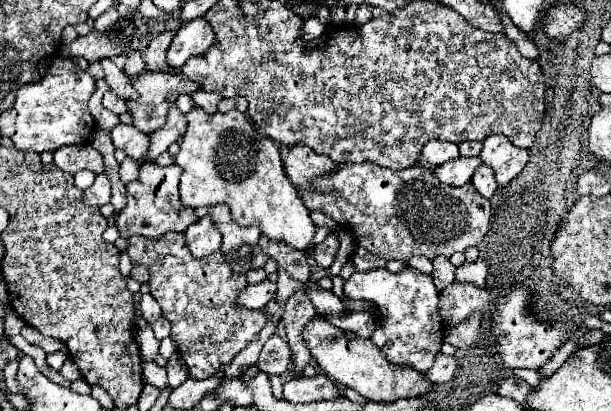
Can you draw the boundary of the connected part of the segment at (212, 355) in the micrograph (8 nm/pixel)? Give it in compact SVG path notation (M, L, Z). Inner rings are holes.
M165 233L161 241L131 237L127 255L133 265L149 267L151 295L161 305L163 317L171 323L171 339L177 343L191 379L207 379L217 367L229 365L265 327L267 321L261 311L235 309L233 301L237 299L237 293L247 287L247 281L245 275L233 273L229 265L225 265L223 253L193 259L183 233Z

